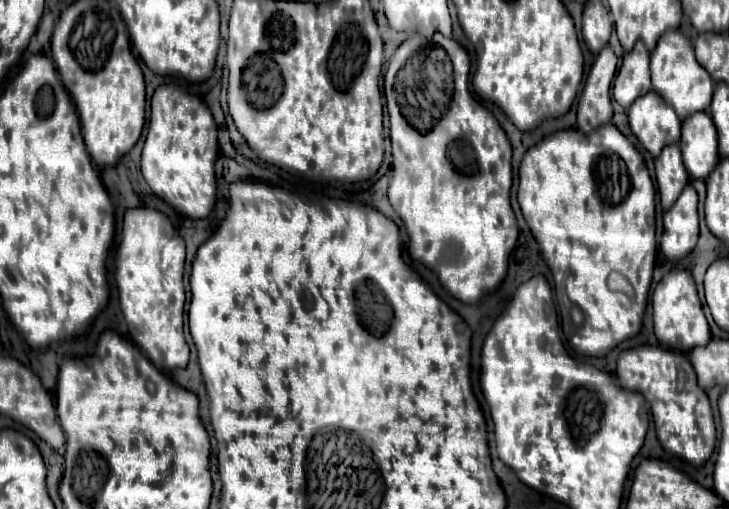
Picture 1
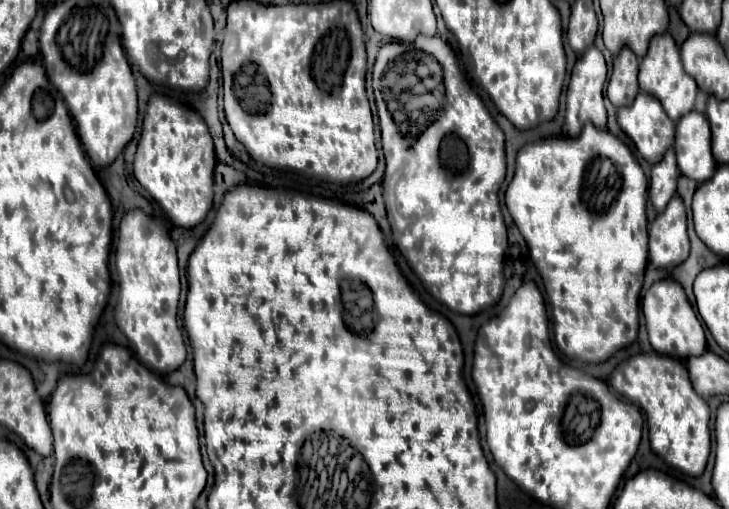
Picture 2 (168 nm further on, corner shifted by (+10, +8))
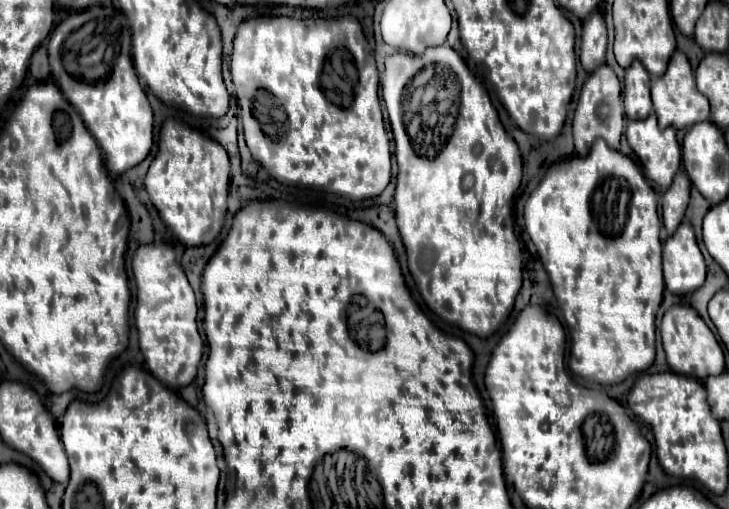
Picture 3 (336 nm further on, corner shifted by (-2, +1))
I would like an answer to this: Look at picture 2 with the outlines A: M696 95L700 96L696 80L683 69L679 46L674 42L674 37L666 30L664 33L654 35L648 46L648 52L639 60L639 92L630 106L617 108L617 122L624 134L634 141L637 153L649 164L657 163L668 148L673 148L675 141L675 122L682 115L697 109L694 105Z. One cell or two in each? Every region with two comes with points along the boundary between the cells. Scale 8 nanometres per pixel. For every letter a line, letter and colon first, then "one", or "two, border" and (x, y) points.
A: two, border (639, 90), (654, 97), (660, 103), (663, 111), (674, 122)

